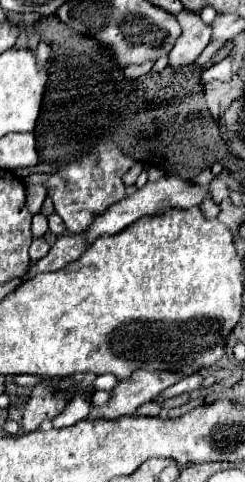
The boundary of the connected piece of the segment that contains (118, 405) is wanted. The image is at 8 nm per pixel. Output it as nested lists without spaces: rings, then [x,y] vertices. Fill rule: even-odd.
[[[136,371],[128,377],[128,381],[120,381],[120,385],[112,391],[114,397],[108,405],[92,407],[90,417],[116,419],[120,415],[134,415],[136,409],[154,399],[160,391],[174,385],[182,379],[182,373],[176,371]]]

